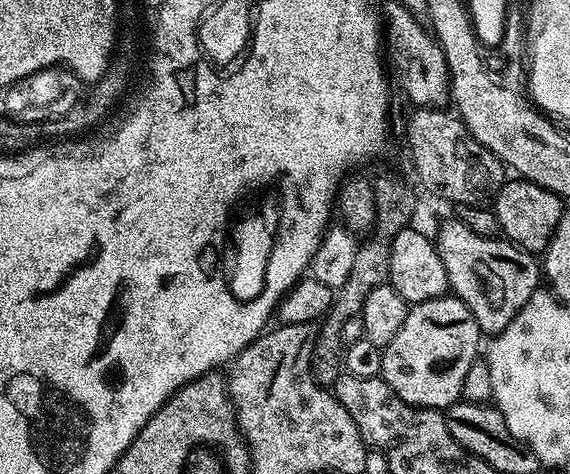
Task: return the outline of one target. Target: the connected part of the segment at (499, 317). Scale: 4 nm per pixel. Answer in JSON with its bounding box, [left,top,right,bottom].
[434,217,542,336]

